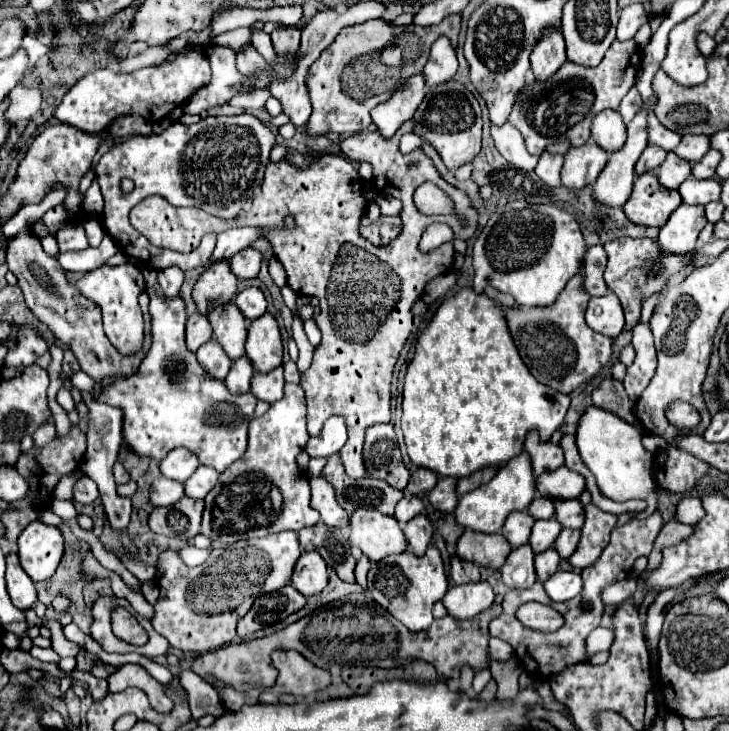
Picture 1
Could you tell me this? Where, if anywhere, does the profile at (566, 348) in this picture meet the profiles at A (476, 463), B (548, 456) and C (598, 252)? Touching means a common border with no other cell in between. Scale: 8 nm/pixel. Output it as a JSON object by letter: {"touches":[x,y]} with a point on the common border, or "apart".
{"A":{"touches":[524,362]},"B":"apart","C":{"touches":[583,282]}}

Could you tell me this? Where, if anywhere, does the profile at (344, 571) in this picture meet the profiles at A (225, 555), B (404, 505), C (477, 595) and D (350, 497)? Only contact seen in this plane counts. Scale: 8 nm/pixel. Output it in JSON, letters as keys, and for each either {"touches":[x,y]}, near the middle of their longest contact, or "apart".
{"A":{"touches":[299,542]},"B":"apart","C":"apart","D":"apart"}

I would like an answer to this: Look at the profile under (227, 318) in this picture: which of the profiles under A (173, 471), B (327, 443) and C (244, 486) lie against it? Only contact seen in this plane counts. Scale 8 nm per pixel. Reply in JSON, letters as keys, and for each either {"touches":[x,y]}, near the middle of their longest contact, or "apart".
{"A":"apart","B":"apart","C":"apart"}

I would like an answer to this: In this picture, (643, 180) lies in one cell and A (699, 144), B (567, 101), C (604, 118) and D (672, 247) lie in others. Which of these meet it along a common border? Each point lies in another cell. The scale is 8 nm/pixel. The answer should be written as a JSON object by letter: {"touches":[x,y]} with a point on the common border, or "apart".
{"A":"apart","B":"apart","C":"apart","D":{"touches":[670,215]}}

